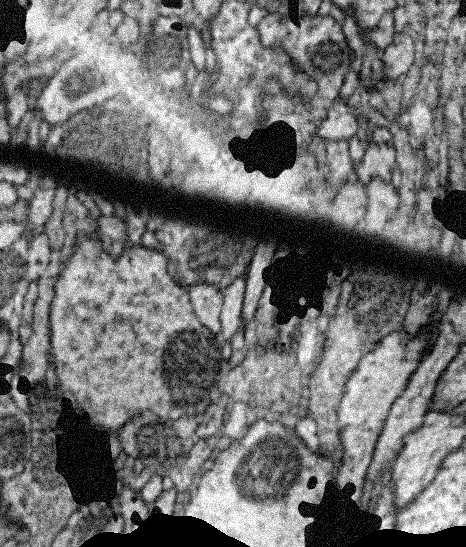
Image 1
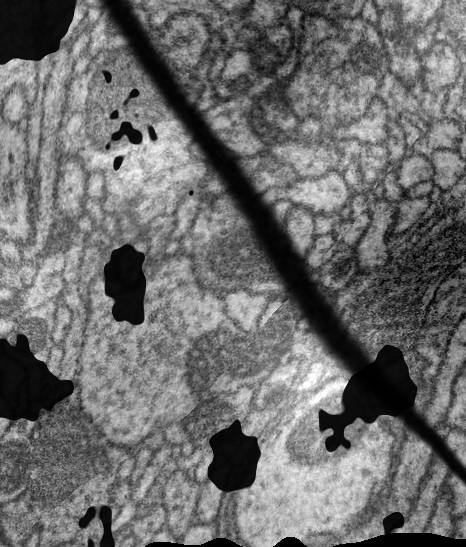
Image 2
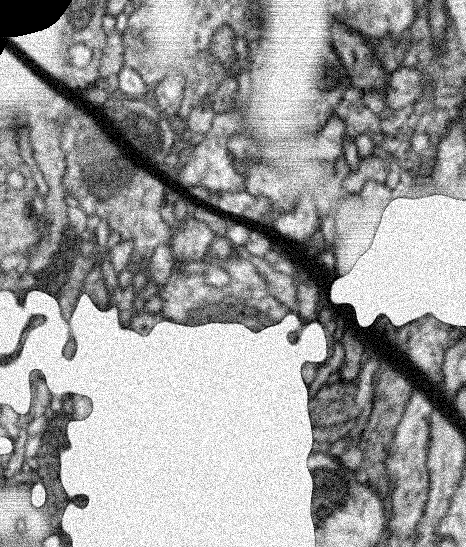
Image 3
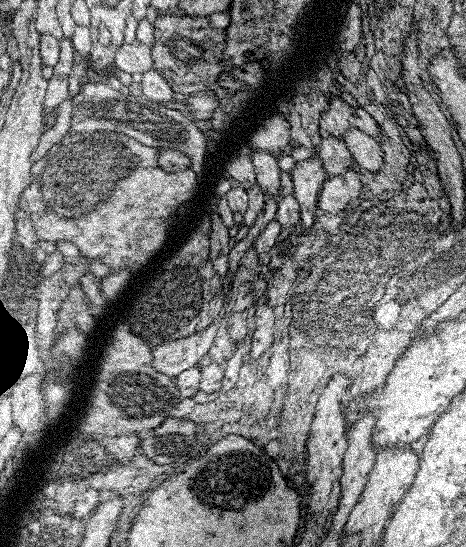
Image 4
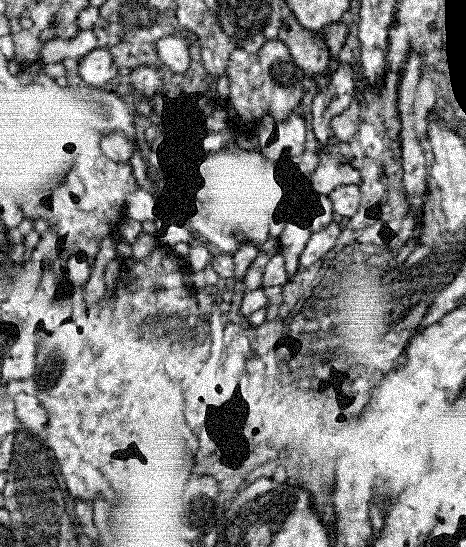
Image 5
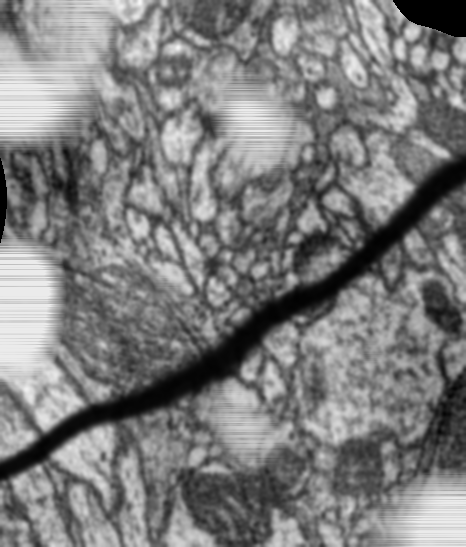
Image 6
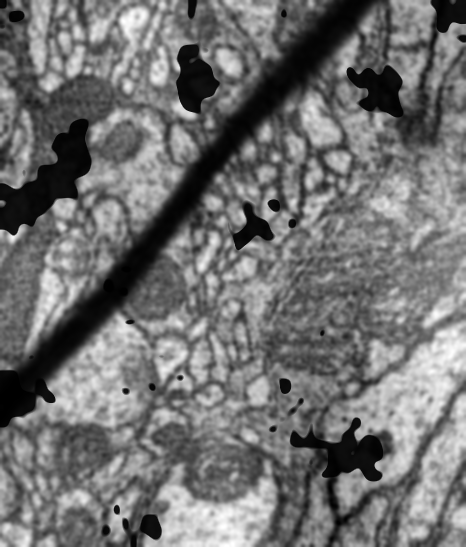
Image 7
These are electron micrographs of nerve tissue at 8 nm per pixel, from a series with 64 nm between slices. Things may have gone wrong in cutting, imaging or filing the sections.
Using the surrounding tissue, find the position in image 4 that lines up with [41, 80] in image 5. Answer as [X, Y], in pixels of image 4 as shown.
[108, 85]

